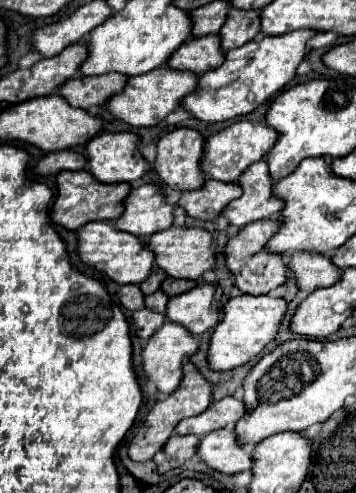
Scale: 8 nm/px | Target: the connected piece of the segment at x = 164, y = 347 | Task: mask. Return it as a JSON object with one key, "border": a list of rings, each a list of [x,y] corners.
{"border":[[[164,323],[142,349],[142,369],[160,393],[172,393],[182,379],[182,363],[198,349],[194,339],[182,325]]]}

